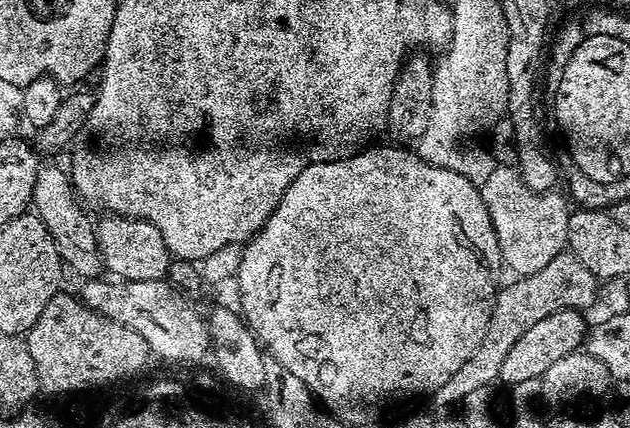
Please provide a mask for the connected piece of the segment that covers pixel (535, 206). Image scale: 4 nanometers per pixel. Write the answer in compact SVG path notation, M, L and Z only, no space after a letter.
M495 164L479 182L479 190L482 192L482 200L488 209L488 217L494 226L496 241L498 242L498 254L501 262L506 262L512 270L518 271L519 276L538 271L549 261L553 255L567 246L566 234L568 233L568 217L571 208L566 207L567 200L557 195L557 190L536 191L530 187L519 174L517 168L511 164Z

